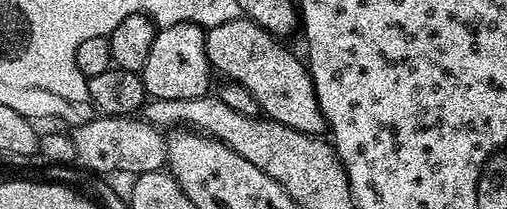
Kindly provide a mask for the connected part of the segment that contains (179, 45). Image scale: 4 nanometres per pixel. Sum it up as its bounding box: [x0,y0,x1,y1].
[140,23,212,101]

